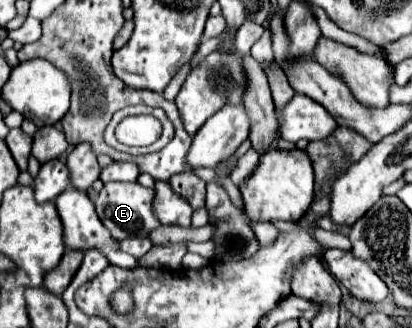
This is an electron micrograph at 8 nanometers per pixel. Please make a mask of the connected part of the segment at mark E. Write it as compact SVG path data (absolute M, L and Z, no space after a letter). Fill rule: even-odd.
M113 181L105 183L99 195L95 197L95 211L101 223L109 229L109 233L117 239L129 237L147 237L153 227L159 227L157 217L153 215L153 189L143 187L139 181Z

